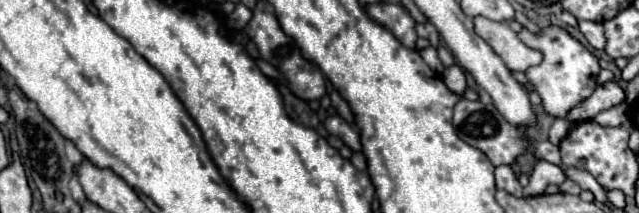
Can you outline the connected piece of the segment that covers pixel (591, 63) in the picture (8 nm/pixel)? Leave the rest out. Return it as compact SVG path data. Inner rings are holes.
M551 25L551 27L541 29L541 33L535 35L527 27L523 27L517 33L517 37L527 47L543 53L543 61L539 65L533 65L531 69L527 69L525 77L533 85L533 89L539 93L547 115L551 115L555 119L567 117L575 105L579 105L581 101L591 97L591 93L597 89L597 75L601 71L599 59L587 47L583 47L575 37L571 37L567 33L567 29Z

